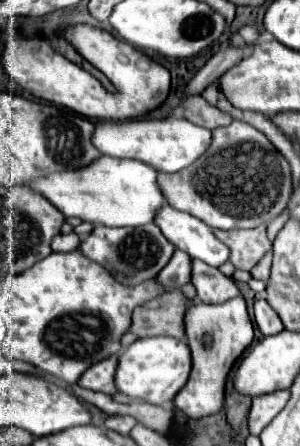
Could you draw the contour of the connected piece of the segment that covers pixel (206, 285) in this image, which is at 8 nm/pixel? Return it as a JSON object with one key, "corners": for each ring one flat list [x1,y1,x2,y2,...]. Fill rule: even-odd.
{"corners":[[192,260,192,284,202,302,226,302,238,296,238,288,232,278,224,276,218,268,212,268,200,260]]}

